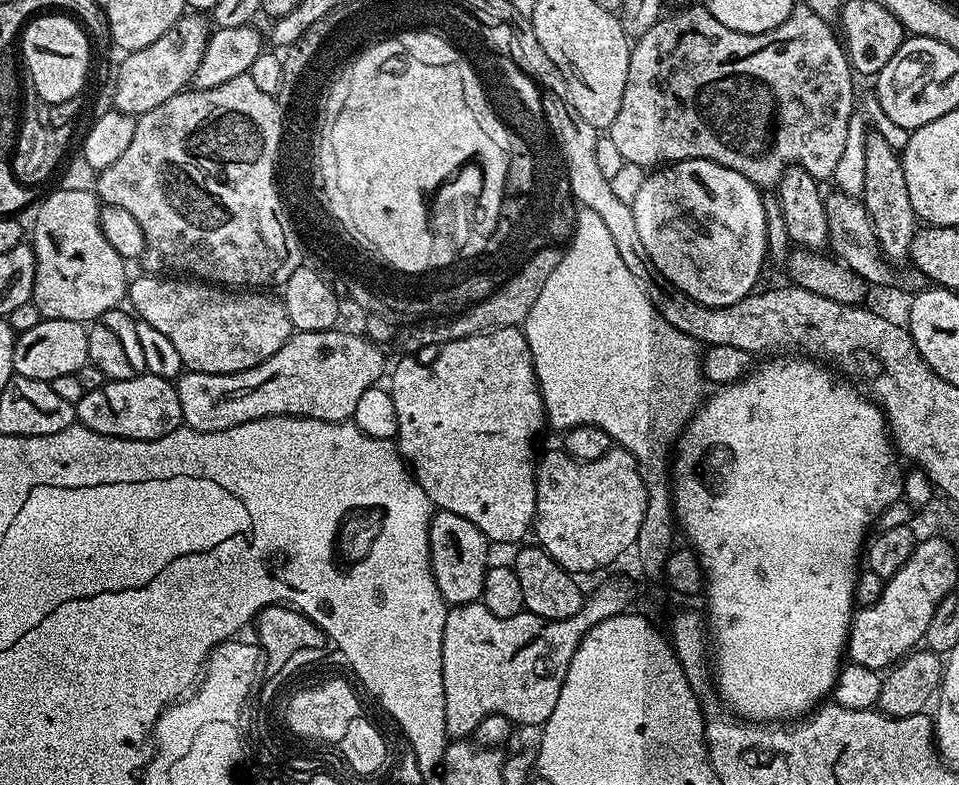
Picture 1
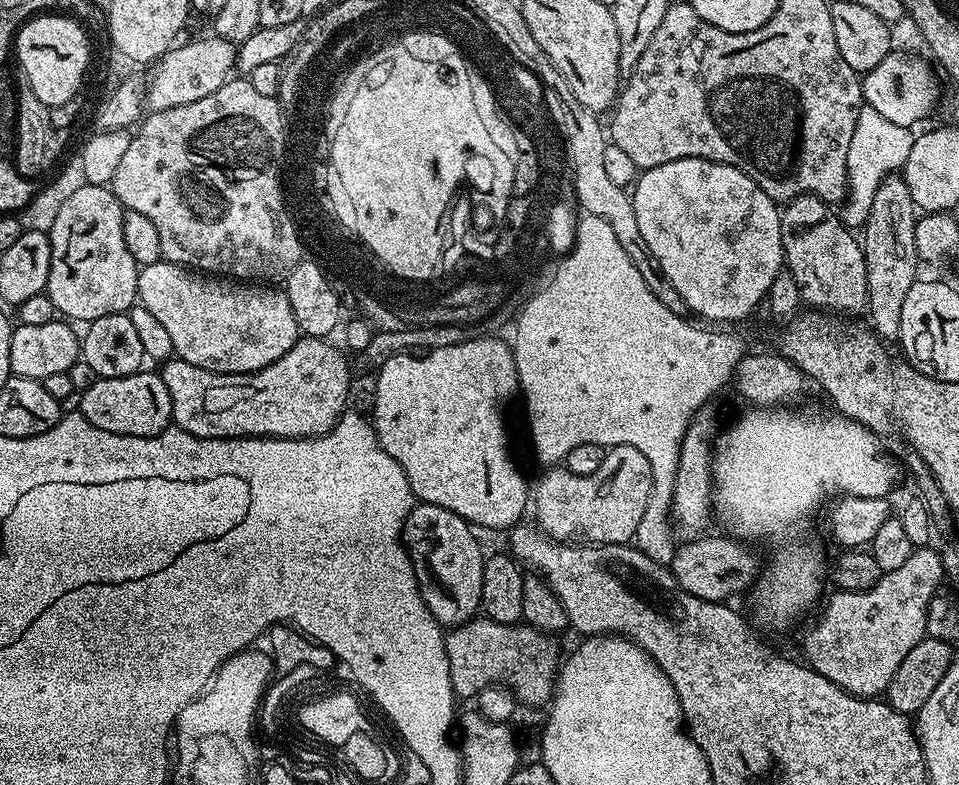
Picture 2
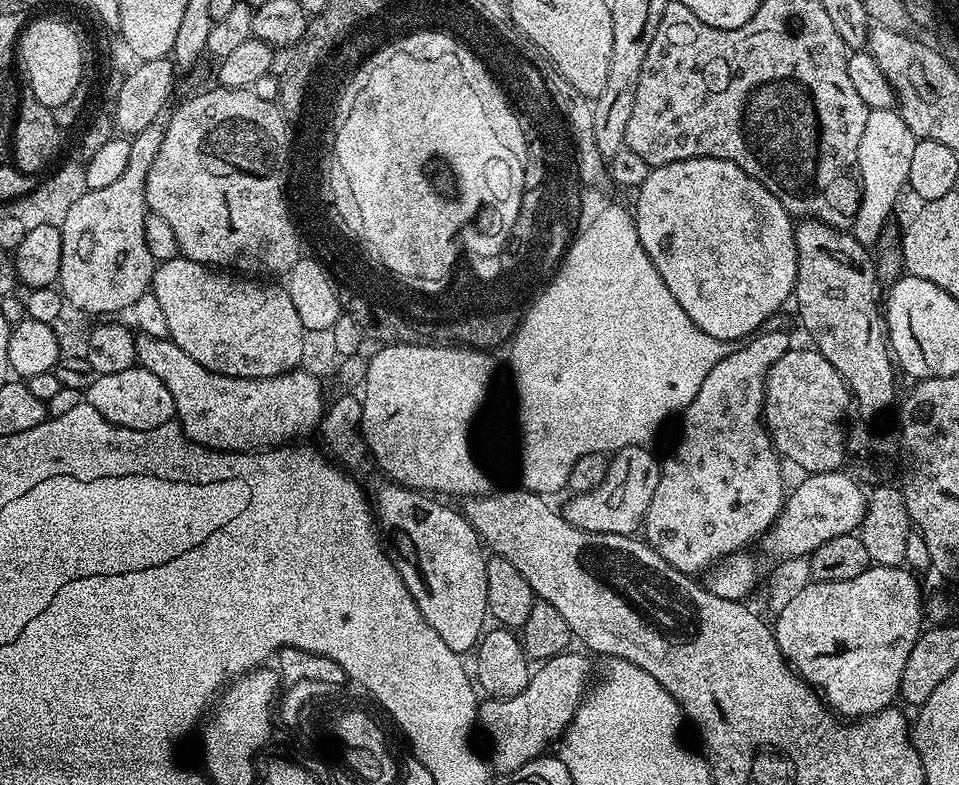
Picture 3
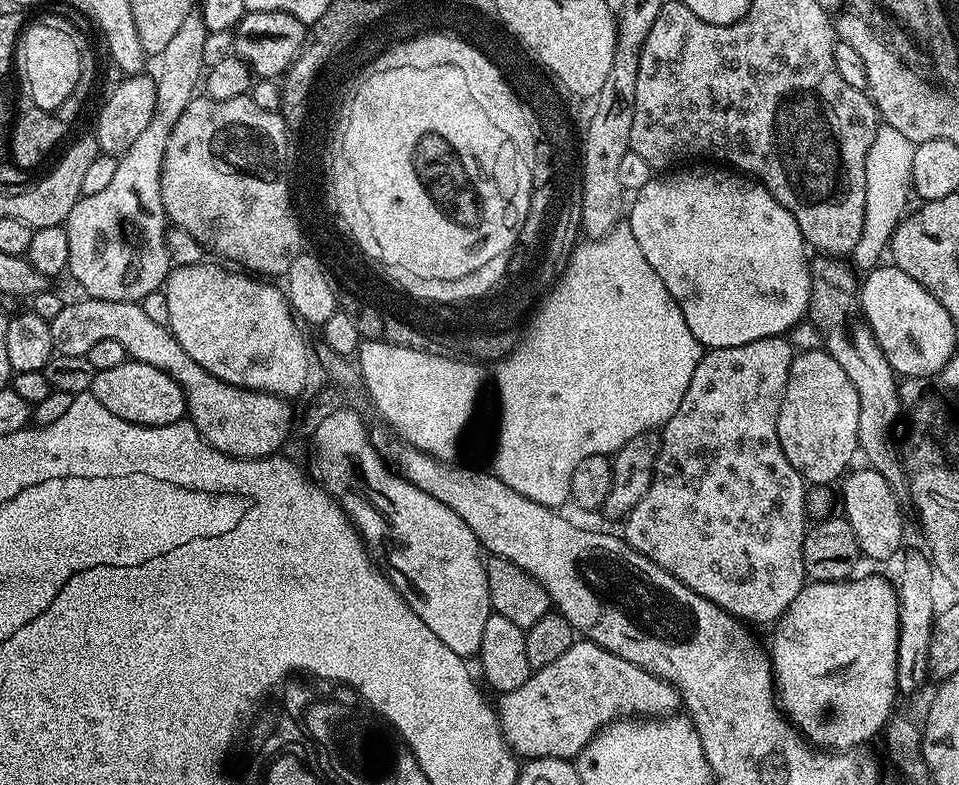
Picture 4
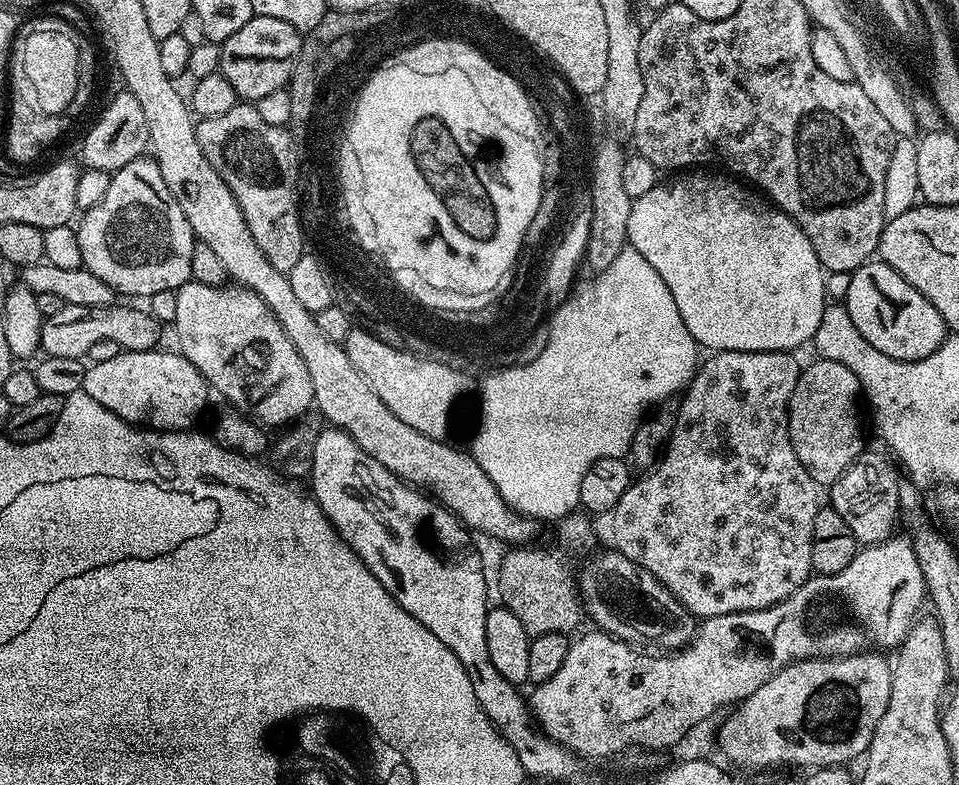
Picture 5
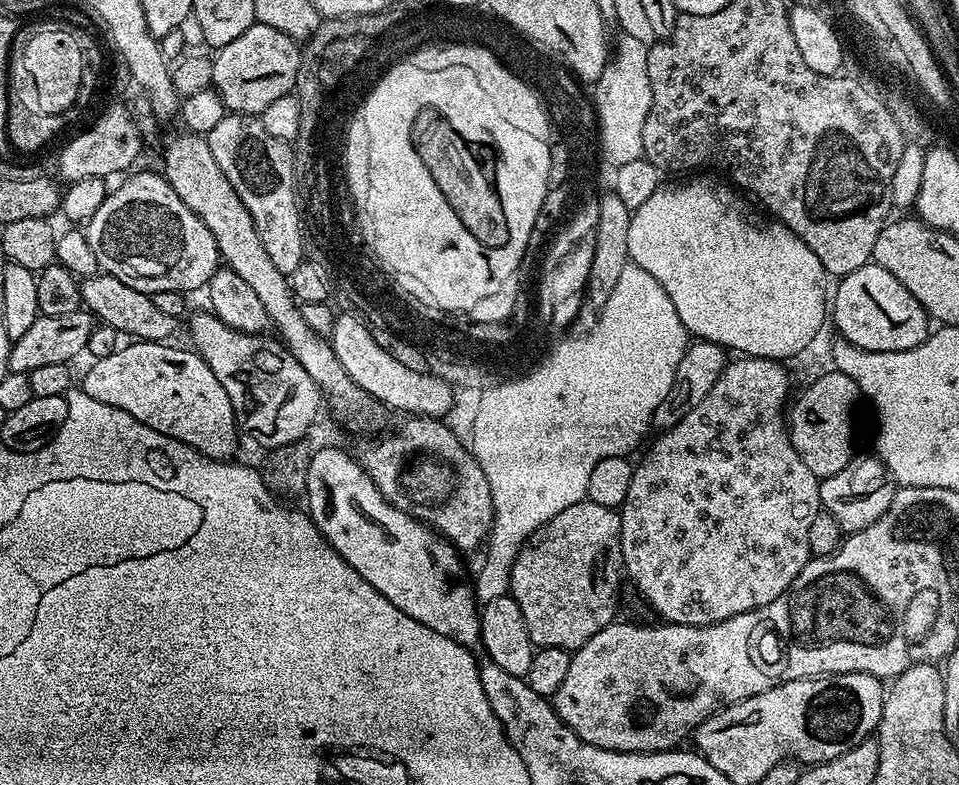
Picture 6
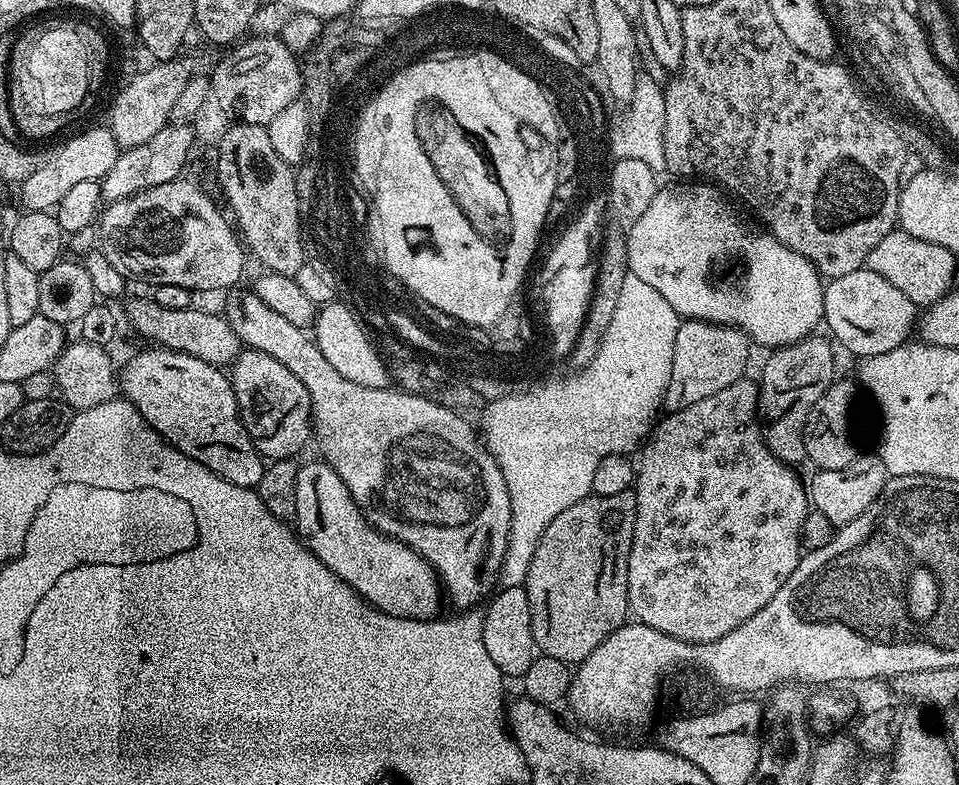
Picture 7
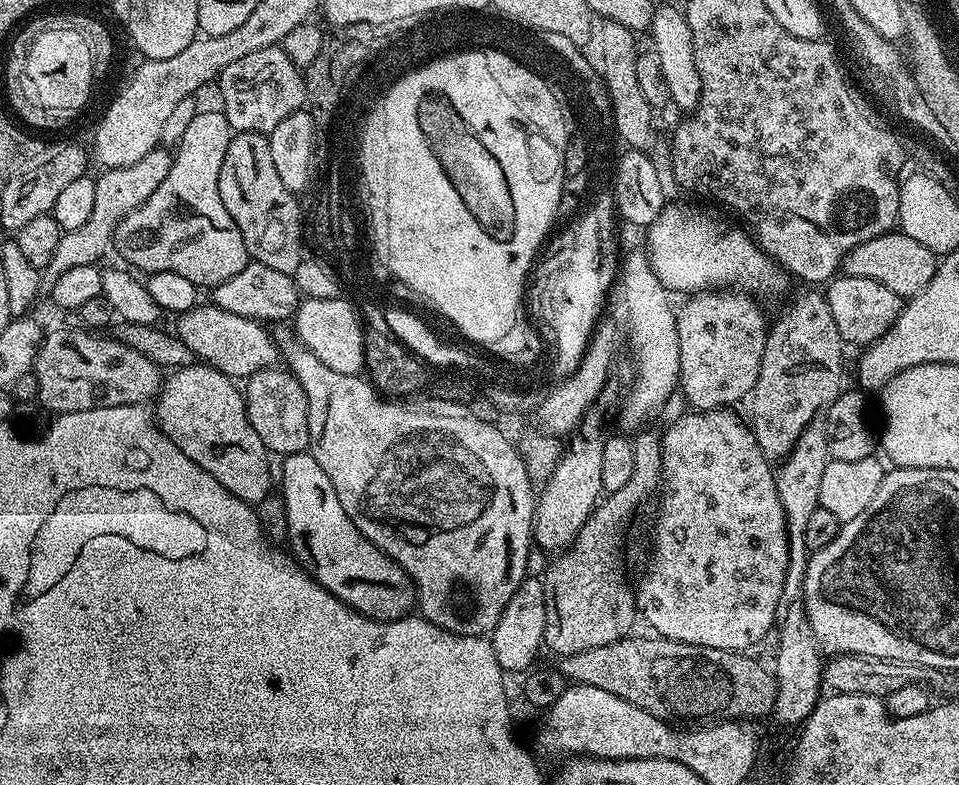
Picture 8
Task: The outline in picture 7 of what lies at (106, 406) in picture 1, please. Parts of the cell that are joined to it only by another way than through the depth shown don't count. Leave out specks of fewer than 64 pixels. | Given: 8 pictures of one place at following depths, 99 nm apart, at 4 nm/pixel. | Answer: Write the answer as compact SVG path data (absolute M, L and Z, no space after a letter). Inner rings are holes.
M161 346L146 348L148 349L145 352L130 357L125 368L119 369L118 388L123 399L130 401L138 410L138 414L142 414L145 422L182 454L202 462L202 466L206 466L226 482L234 482L234 486L259 489L266 464L260 451L254 446L246 426L240 421L240 411L231 379L219 367L188 353L173 352Z

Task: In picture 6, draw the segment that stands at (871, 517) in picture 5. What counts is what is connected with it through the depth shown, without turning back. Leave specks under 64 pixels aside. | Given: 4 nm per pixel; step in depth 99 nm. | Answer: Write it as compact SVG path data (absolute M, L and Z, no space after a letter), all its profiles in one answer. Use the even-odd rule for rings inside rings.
M869 454L861 458L854 458L838 474L830 474L820 480L820 502L823 511L829 512L840 524L845 533L860 532L866 526L878 522L882 514L890 506L894 498L897 485L887 466L875 455Z

